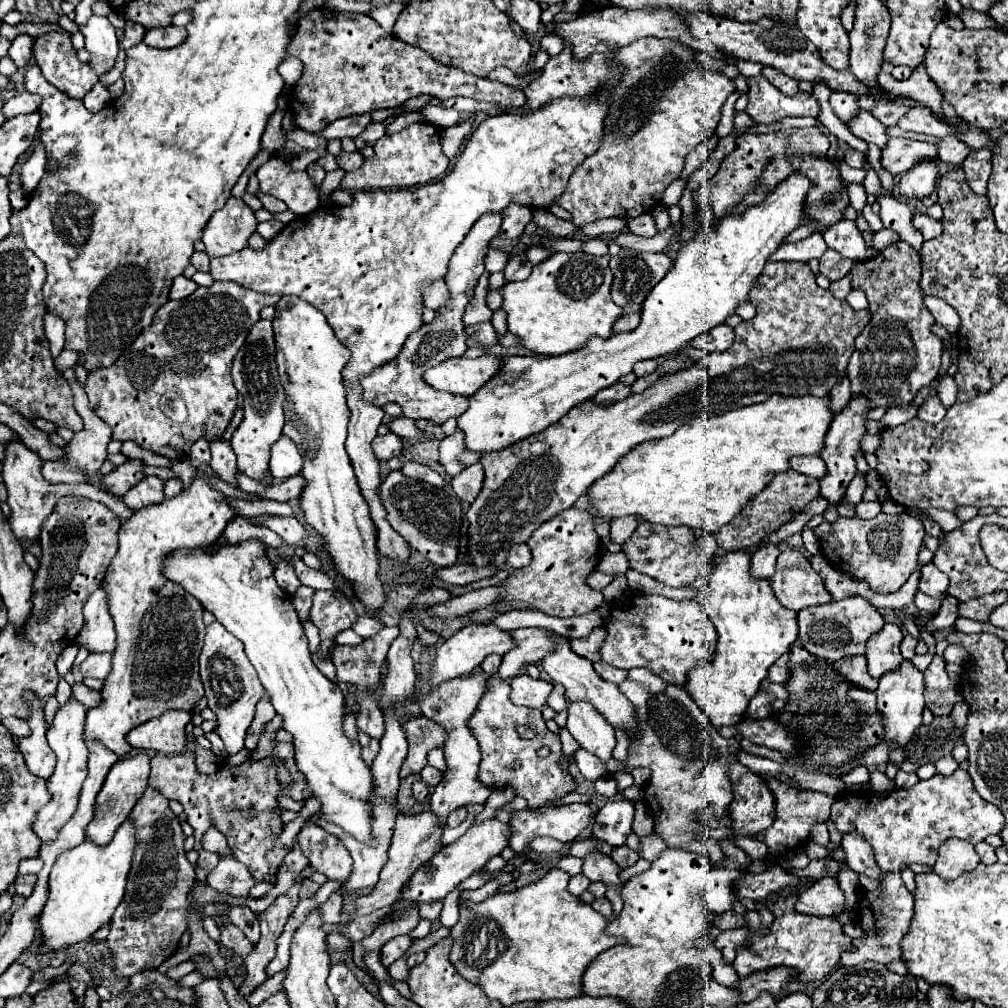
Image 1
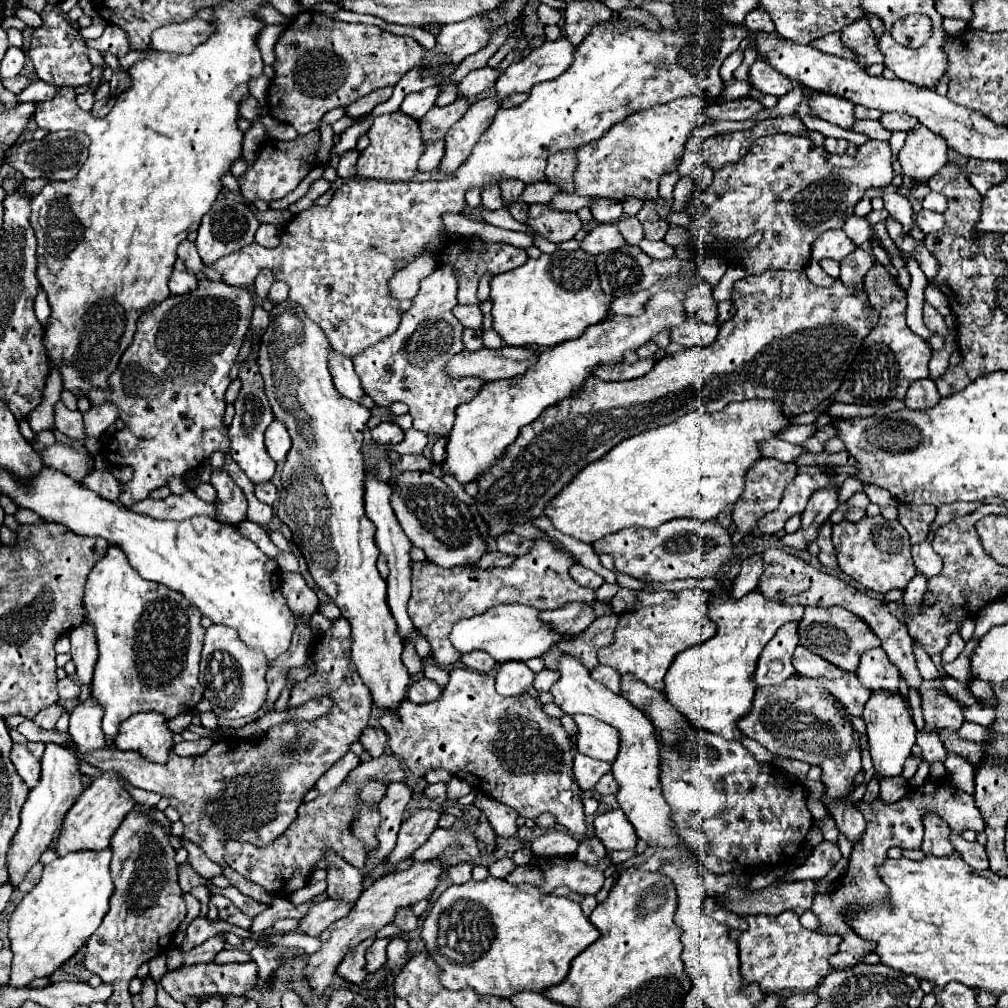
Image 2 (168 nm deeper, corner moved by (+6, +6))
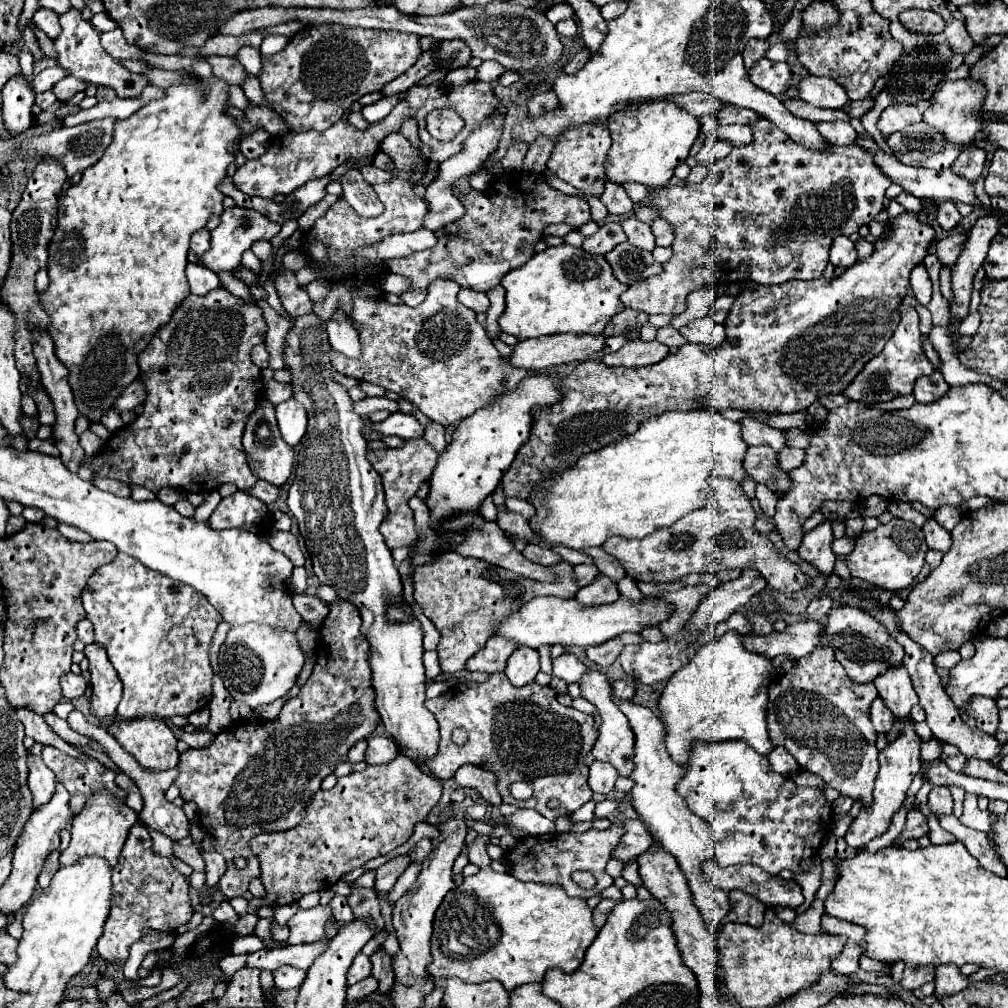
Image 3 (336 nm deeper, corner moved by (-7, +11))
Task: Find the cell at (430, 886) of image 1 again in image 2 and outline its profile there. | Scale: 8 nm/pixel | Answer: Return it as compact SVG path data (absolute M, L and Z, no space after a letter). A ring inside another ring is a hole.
M435 857L435 859L427 859L427 861L415 861L409 869L405 871L397 871L397 873L389 873L381 879L377 879L369 889L365 889L361 893L361 897L357 899L355 907L353 907L353 913L349 913L347 917L335 921L333 925L329 925L323 933L321 933L321 949L317 953L311 955L307 967L305 967L305 975L309 977L311 981L311 987L317 991L317 995L323 995L325 989L331 985L331 979L333 979L333 973L337 969L337 965L343 961L343 957L353 949L357 947L361 941L365 941L367 937L375 935L381 927L385 927L387 923L393 921L395 917L395 911L397 909L403 909L403 907L411 907L423 899L431 899L439 881L441 881L441 875L445 873L447 869L447 863L441 859L441 857Z

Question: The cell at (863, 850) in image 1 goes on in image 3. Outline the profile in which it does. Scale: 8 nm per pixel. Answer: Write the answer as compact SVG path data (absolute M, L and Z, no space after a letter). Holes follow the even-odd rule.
M824 626L820 628L820 646L812 654L796 660L796 666L790 672L778 674L768 686L768 706L766 720L768 732L774 746L784 746L800 764L802 770L820 776L830 788L836 788L844 796L862 800L862 806L870 804L870 790L878 774L878 748L876 748L876 730L870 722L870 704L878 698L874 684L856 684L852 682L842 664L834 658L834 648L824 636Z

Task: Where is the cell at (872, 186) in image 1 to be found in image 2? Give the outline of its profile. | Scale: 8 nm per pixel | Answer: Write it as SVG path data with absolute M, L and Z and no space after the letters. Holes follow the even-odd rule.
M883 193L881 199L883 199L889 215L895 217L903 225L905 233L909 233L909 229L913 227L913 209L911 209L909 199L899 193Z

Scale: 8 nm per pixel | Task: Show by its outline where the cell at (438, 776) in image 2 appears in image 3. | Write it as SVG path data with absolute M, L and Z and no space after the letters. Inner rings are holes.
M466 764L466 766L458 768L454 780L456 780L462 788L474 788L474 790L478 790L480 796L482 796L486 802L490 802L492 806L500 806L500 804L502 804L502 798L500 798L498 790L496 790L498 778L494 776L494 772L486 772L486 770L482 770L482 768L474 766L474 764L472 764L472 766Z

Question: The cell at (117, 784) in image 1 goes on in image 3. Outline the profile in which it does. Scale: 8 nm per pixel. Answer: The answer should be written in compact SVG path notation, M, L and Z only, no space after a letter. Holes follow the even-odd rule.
M102 790L96 792L84 806L84 810L72 818L72 842L70 846L60 854L60 866L70 866L74 862L78 862L84 856L100 856L106 858L110 866L116 864L120 852L122 852L122 844L126 842L128 830L134 826L134 822L138 822L138 814L124 806L118 798L114 798L110 792Z

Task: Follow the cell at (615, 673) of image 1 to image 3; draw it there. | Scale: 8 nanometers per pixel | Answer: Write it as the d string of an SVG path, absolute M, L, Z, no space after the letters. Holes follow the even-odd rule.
M618 680L612 684L612 694L618 698L618 700L630 700L634 696L634 688L630 688L626 682Z

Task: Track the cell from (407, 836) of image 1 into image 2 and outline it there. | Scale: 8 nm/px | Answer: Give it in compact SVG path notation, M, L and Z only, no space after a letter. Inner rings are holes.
M325 899L321 903L313 903L309 913L301 919L299 929L307 935L321 935L321 931L325 927L329 927L331 923L335 923L337 919L349 915L349 911L353 909L355 903L349 901L335 901L335 899Z

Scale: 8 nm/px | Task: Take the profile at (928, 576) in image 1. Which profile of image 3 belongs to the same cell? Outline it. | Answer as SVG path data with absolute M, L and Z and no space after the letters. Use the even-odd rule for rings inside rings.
M934 518L926 520L926 524L922 526L922 532L924 532L924 538L926 538L926 544L928 548L932 550L940 550L942 554L948 552L952 540L950 540L950 532L944 530Z

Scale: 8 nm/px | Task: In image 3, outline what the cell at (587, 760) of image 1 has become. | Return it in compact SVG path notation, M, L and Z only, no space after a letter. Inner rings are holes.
M592 762L590 766L590 776L588 776L588 786L592 788L592 792L600 792L600 794L608 794L614 790L614 782L618 778L618 772L614 766L606 764L606 762Z

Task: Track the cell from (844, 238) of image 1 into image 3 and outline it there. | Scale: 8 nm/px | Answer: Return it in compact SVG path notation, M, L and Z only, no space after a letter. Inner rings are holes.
M842 236L838 240L834 240L832 244L832 250L830 250L830 262L834 266L840 266L840 268L848 268L854 264L856 260L856 248L854 248L854 242L848 238L848 236Z

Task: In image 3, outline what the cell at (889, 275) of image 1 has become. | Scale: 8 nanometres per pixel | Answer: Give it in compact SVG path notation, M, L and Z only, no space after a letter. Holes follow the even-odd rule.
M902 306L900 316L902 316L902 320L900 320L898 328L894 330L892 338L886 342L884 350L862 368L862 372L850 382L850 386L846 386L842 390L842 394L848 400L856 400L856 402L864 402L864 404L878 404L878 402L892 400L896 396L912 394L914 382L920 376L930 376L934 372L934 368L928 362L924 348L922 348L922 336L918 330L918 312L914 308Z

